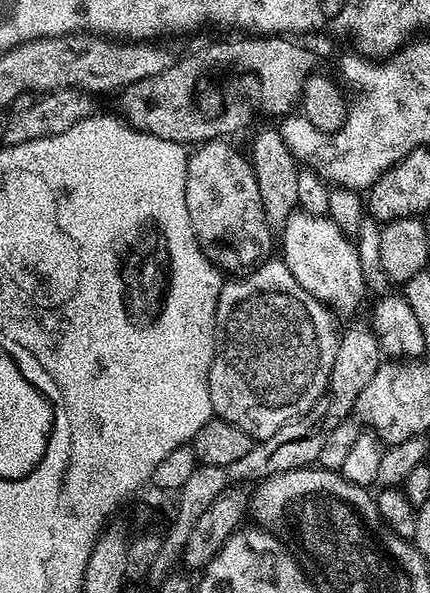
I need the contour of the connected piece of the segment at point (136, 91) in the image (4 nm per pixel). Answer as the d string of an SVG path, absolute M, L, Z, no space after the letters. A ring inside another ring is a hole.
M258 36L221 40L190 56L174 59L170 68L143 78L121 93L120 115L131 128L184 146L223 140L245 128L253 111L284 118L301 103L307 78L318 71L317 56L296 39Z

